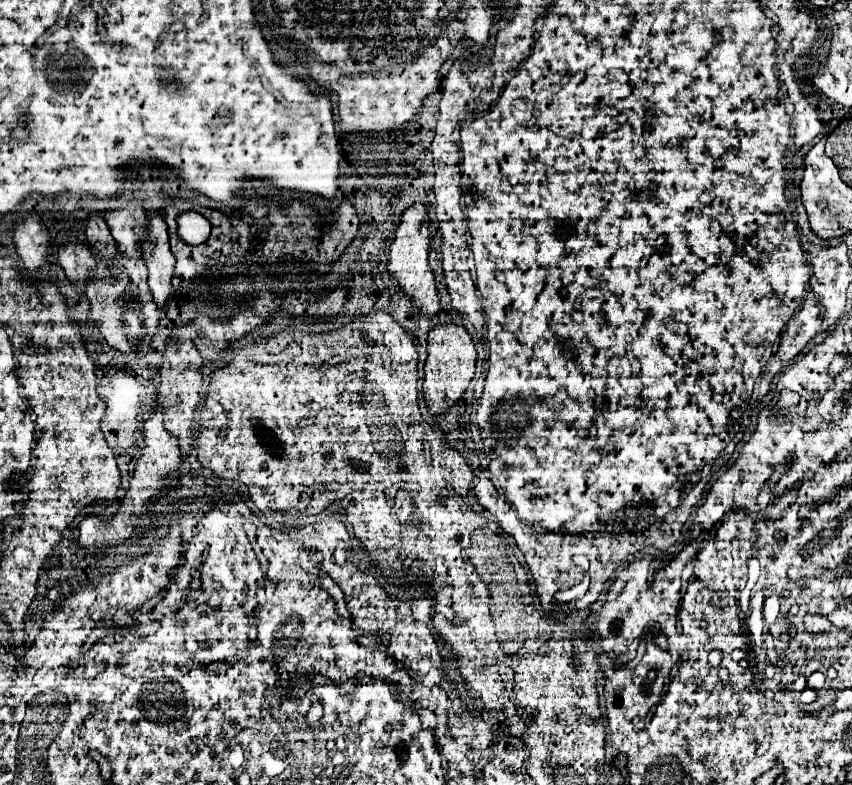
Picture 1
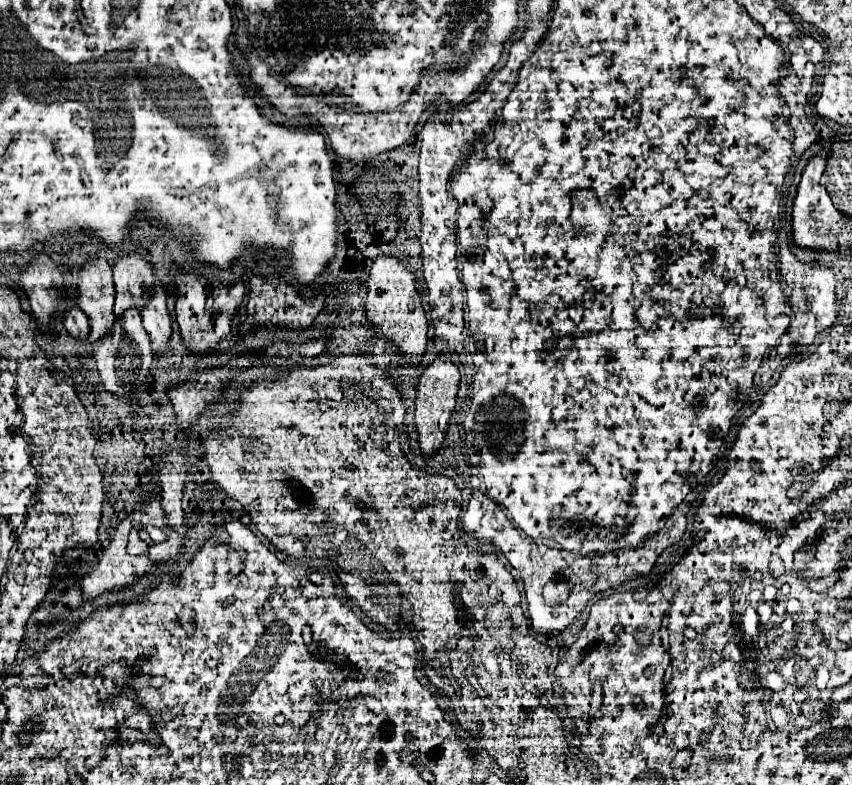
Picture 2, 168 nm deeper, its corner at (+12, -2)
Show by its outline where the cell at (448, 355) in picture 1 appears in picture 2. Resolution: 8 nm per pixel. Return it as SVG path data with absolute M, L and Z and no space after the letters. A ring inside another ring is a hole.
M437 355L437 359L423 369L415 399L415 427L419 433L419 447L425 457L433 457L443 445L449 417L455 409L457 391L459 391L459 369L449 361L447 355Z

